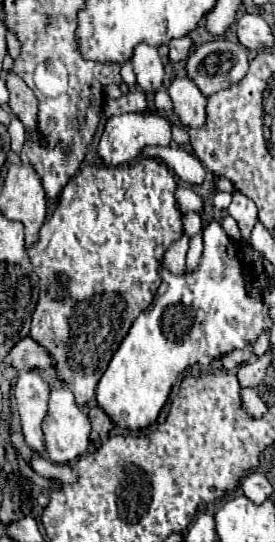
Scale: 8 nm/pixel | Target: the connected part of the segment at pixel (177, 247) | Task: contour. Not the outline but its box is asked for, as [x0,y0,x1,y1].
[162,233,188,273]

